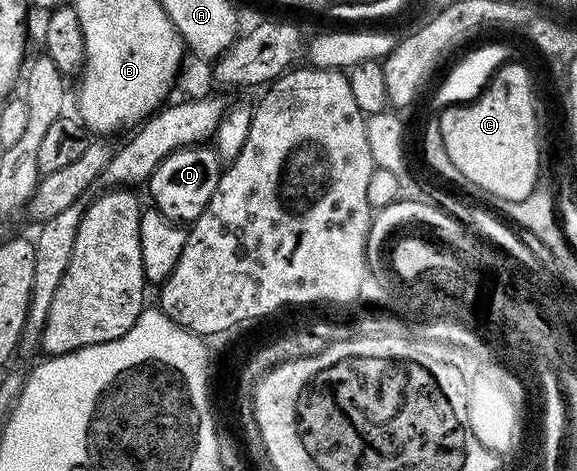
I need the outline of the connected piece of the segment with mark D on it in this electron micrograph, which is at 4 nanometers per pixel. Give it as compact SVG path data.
M210 144L185 146L172 152L152 172L148 189L153 209L167 214L173 222L192 224L208 208L208 200L212 200L212 192L216 192L216 184L220 184L220 176L224 163L218 157L217 149Z

